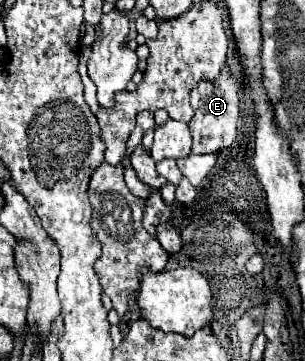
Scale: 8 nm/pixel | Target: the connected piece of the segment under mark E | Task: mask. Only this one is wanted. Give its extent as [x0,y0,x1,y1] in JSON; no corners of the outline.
[188,69,240,153]

